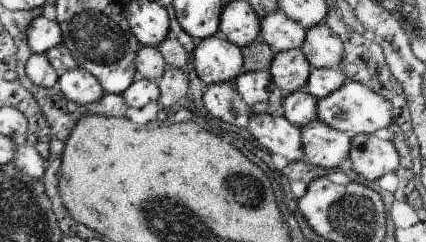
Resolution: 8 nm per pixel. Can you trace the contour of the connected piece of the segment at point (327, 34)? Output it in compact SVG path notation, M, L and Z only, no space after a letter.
M325 22L305 30L305 42L301 50L307 56L311 68L335 68L343 60L341 40Z

